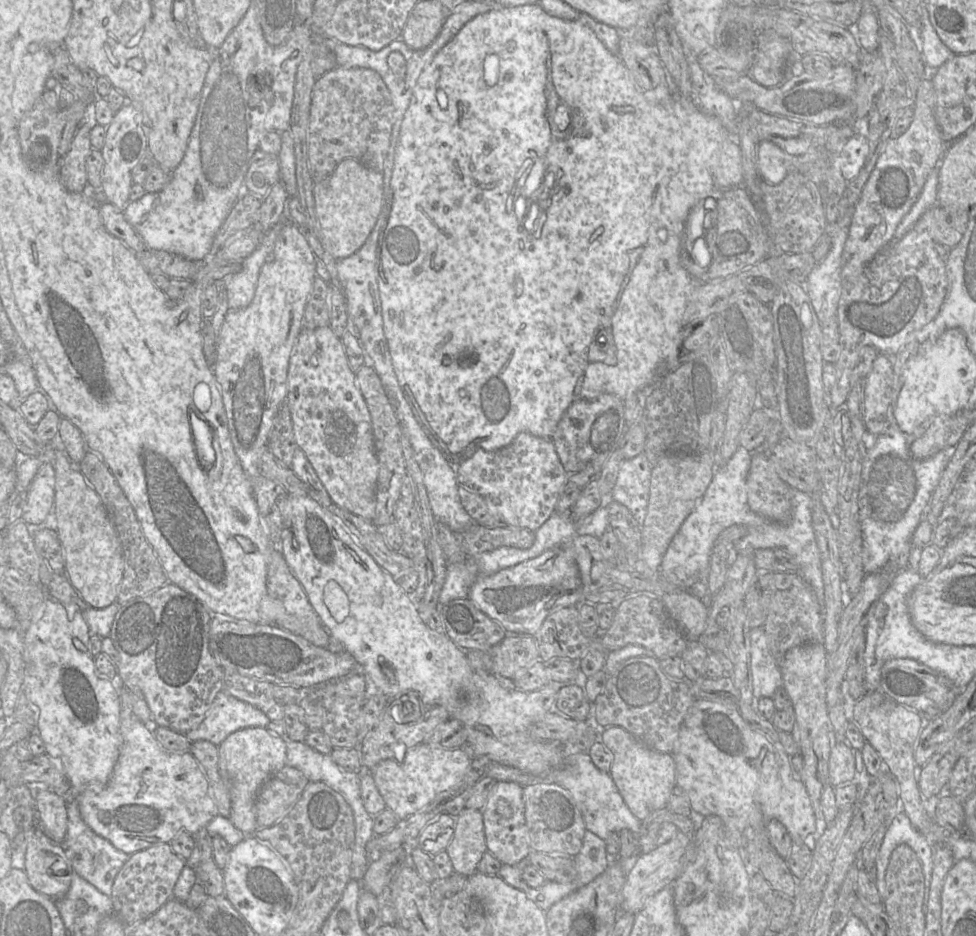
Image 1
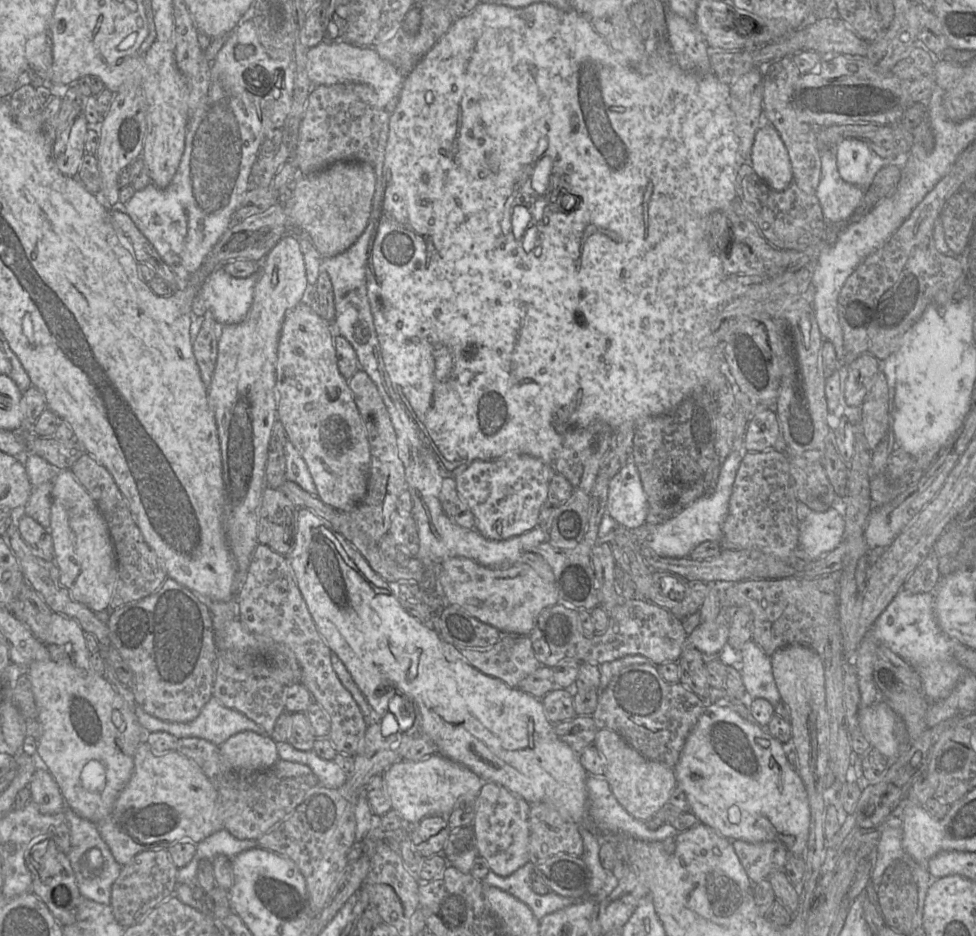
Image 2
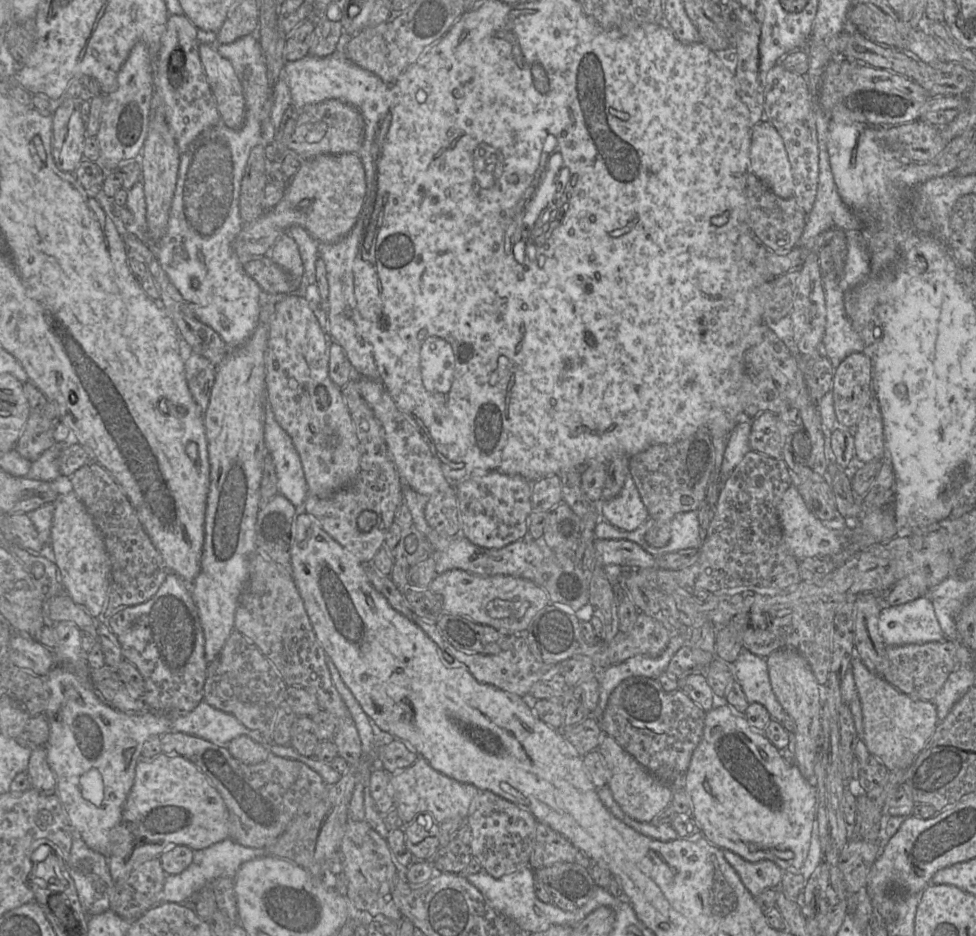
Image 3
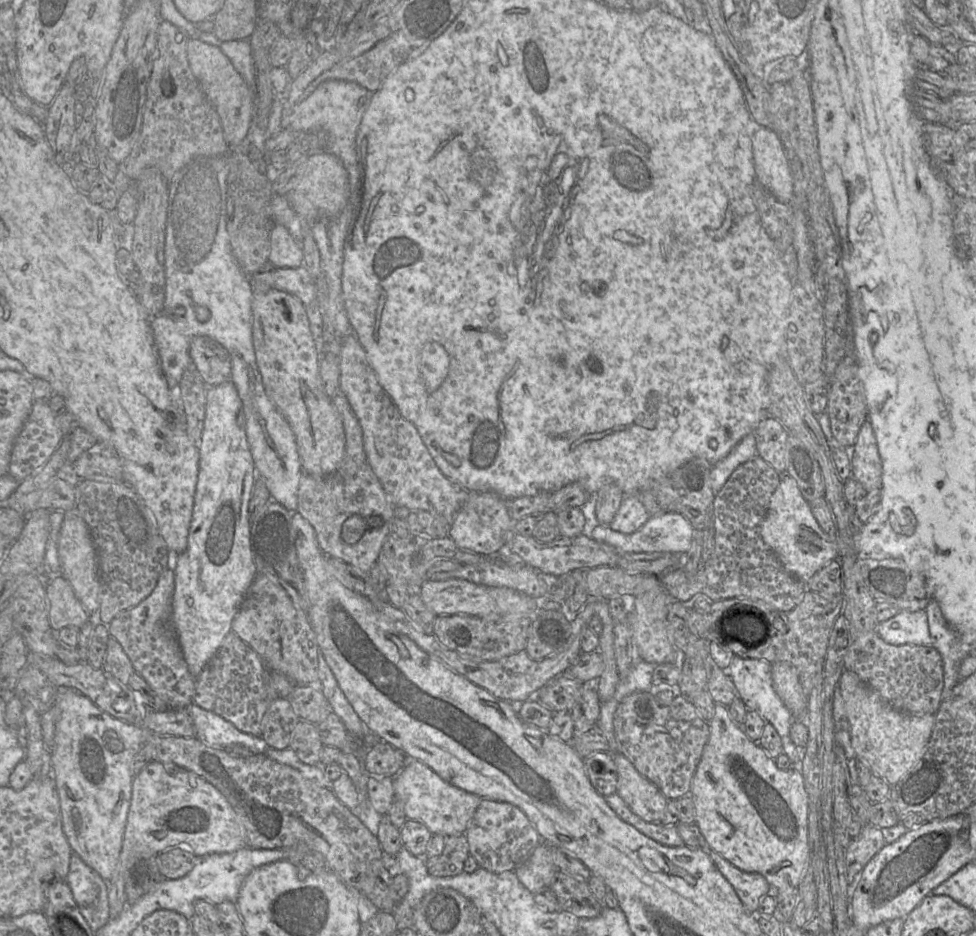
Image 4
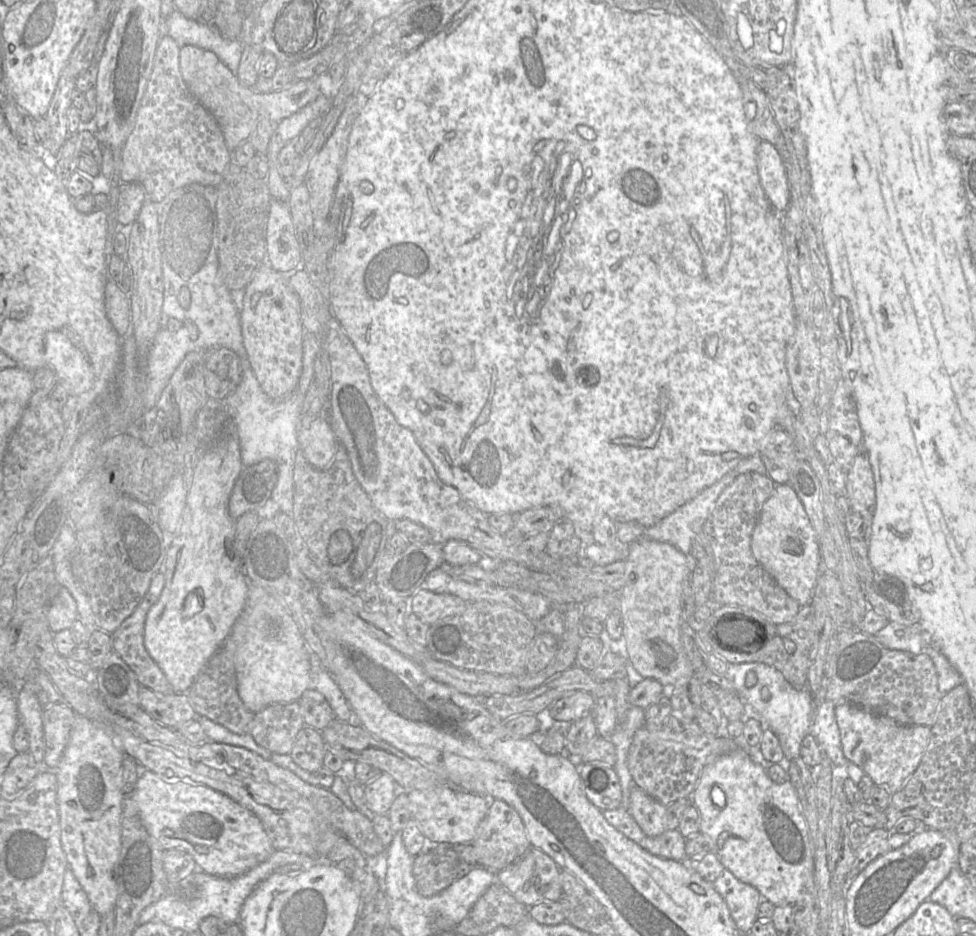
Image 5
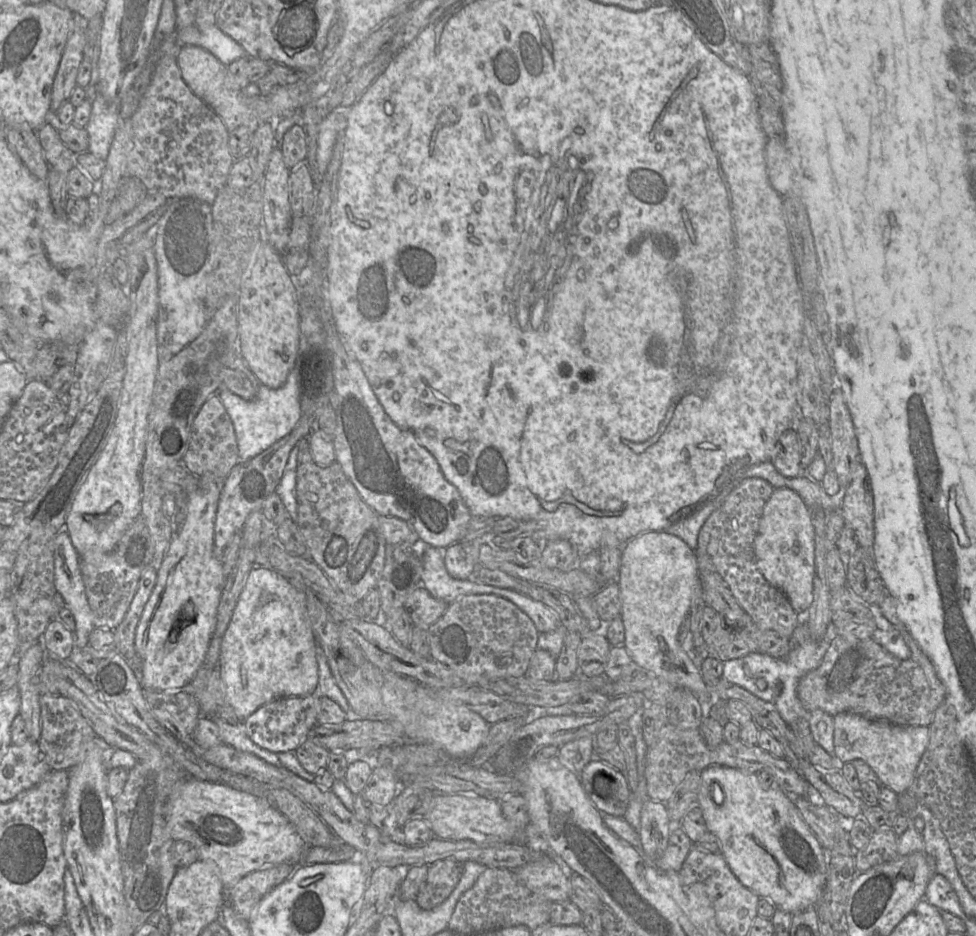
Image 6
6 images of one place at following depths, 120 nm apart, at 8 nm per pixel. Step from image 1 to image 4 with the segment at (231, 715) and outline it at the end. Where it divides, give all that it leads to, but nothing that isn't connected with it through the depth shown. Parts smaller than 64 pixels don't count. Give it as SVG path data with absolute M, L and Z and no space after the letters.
M194 703L187 707L187 712L195 727L195 737L207 746L223 749L231 745L243 745L252 754L265 754L268 751L268 744L261 736L238 730L231 722L214 712Z

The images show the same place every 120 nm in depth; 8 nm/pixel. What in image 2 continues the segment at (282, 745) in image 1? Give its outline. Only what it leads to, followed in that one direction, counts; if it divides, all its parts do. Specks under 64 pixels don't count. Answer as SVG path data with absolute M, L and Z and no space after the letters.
M250 730L234 734L220 748L225 760L241 771L263 771L279 759L277 742L269 735L259 735Z

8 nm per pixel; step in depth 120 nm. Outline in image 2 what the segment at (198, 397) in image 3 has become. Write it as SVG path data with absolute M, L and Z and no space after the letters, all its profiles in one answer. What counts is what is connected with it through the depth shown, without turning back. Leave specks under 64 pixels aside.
M209 312L203 318L201 329L192 344L202 382L209 390L217 362L223 325L218 323Z

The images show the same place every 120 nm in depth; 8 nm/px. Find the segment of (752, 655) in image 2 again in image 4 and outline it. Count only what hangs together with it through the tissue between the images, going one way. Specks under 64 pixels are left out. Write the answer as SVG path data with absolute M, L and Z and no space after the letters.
M734 656L726 671L737 689L738 697L741 698L746 708L756 711L766 722L774 726L781 737L783 753L788 756L792 764L797 764L800 761L800 757L797 752L797 746L790 738L790 727L797 718L784 705L773 688L771 665L766 660L744 659Z

